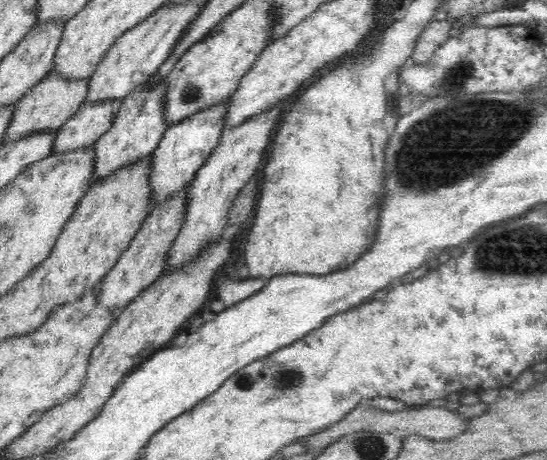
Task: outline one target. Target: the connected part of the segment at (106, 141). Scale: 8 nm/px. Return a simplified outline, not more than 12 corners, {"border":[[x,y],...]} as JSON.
{"border":[[167,78],[123,98],[94,143],[95,175],[153,155],[169,127]]}

